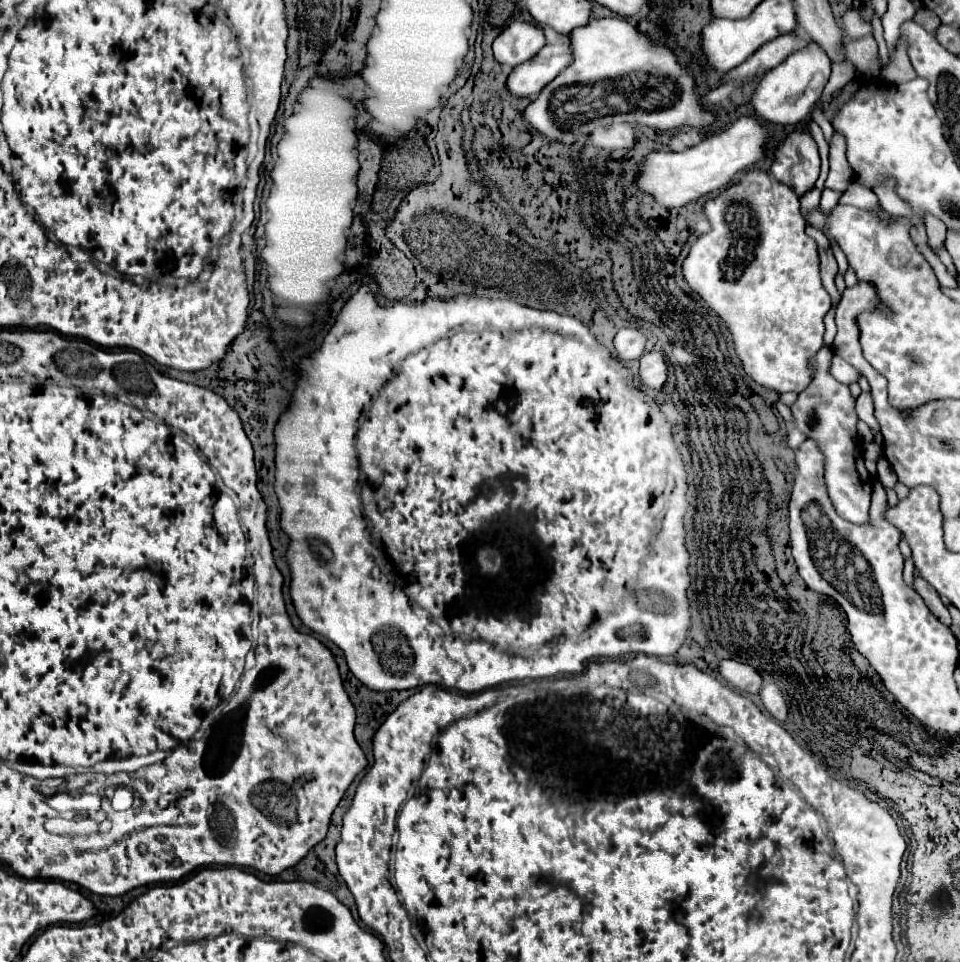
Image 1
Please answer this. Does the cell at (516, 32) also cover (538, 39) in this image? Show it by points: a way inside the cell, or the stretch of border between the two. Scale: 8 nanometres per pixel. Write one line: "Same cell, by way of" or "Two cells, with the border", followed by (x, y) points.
Same cell, by way of (527, 34)

